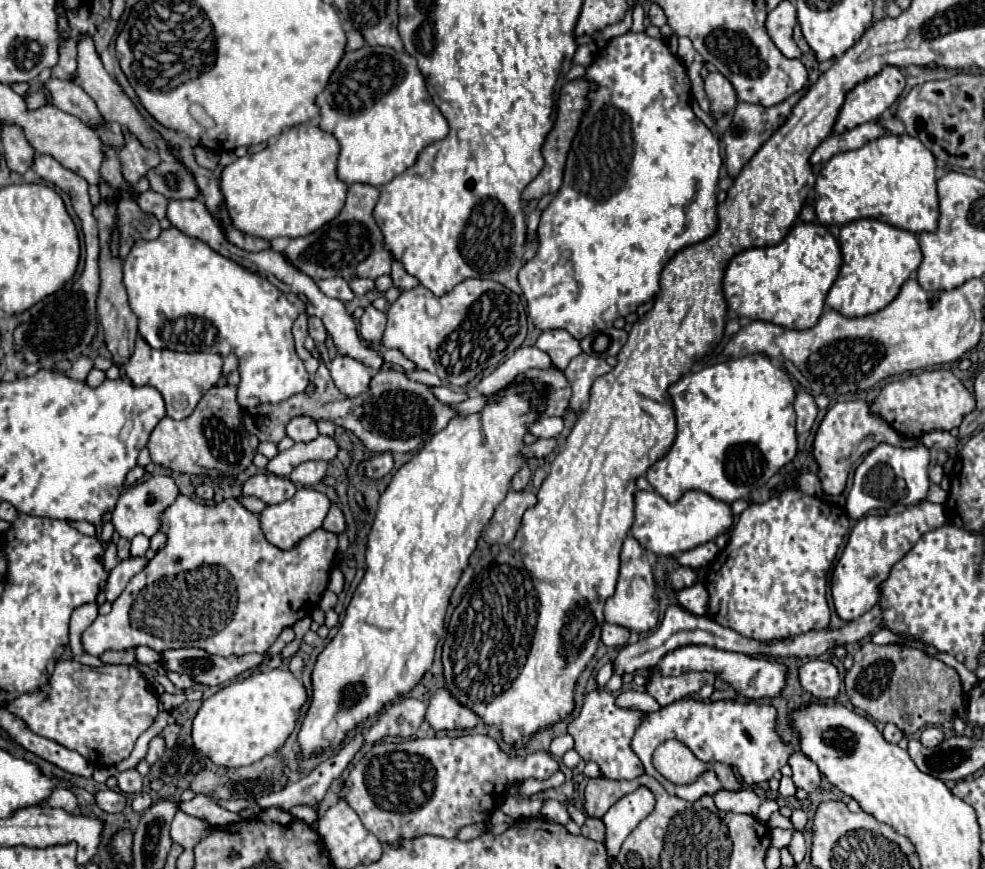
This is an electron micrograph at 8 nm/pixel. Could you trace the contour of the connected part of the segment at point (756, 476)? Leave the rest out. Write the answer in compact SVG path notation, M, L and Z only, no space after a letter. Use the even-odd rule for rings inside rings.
M748 354L682 376L668 388L668 394L676 412L678 434L668 454L646 472L652 488L668 502L676 502L686 490L702 490L726 504L746 498L752 490L772 482L796 454L796 412L792 410L796 392L790 376L764 354Z

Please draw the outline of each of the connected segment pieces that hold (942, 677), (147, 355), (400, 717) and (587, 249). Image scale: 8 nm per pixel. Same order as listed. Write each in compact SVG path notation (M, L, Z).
M866 640L854 654L854 666L848 670L844 684L856 708L864 710L878 722L894 722L908 734L928 726L942 726L964 706L958 672L912 646L878 646Z
M144 338L136 340L134 354L126 364L126 376L132 380L134 386L154 386L164 402L166 402L166 416L174 420L184 420L192 414L200 398L218 382L222 374L222 356L220 354L206 354L206 352L172 352L172 350L152 350Z
M404 698L400 702L394 702L386 706L386 710L380 714L378 722L366 730L364 742L374 744L382 740L384 736L400 736L400 738L412 738L420 724L424 722L426 704L414 698Z
M626 32L622 36L612 38L594 58L594 62L586 68L584 80L592 82L596 88L588 92L588 108L584 110L584 116L580 120L580 126L576 130L576 136L572 140L568 160L564 166L564 182L558 194L552 198L552 202L542 212L540 224L538 224L538 252L532 260L528 260L518 274L518 282L522 288L522 294L528 302L528 316L540 330L554 330L564 328L568 330L576 340L586 338L588 334L596 330L606 330L612 326L612 322L620 316L628 316L630 312L636 312L636 308L648 300L652 300L660 290L660 272L668 264L668 260L682 248L696 244L716 232L716 190L718 190L718 174L722 168L722 156L720 156L720 140L696 118L696 114L690 108L690 78L686 74L684 64L670 52L670 46L662 38L650 38L648 34L640 32L636 36L630 36L636 32Z

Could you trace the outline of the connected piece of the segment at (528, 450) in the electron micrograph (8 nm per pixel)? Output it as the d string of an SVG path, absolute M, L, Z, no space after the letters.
M538 438L534 444L526 444L526 446L520 450L520 454L522 454L526 460L530 460L530 458L544 458L544 456L548 456L548 454L554 450L554 446L556 446L556 440L554 440L554 438L550 438L550 440Z

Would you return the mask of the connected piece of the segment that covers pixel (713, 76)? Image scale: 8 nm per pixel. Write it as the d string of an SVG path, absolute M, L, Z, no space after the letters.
M710 72L704 80L704 92L710 100L710 110L714 118L724 116L726 112L734 110L736 106L736 92L728 78L724 78L720 72Z

